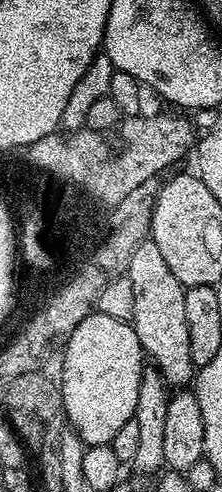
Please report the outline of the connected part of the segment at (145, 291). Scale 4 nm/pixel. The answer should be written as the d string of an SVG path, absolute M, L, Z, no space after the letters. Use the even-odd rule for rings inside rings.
M147 239L135 247L129 260L127 276L131 279L131 292L135 295L135 315L132 327L141 344L141 352L151 360L152 368L161 372L169 387L185 387L194 380L195 366L191 359L191 342L187 335L187 314L183 308L186 286L171 275L171 267L163 260L159 247Z

